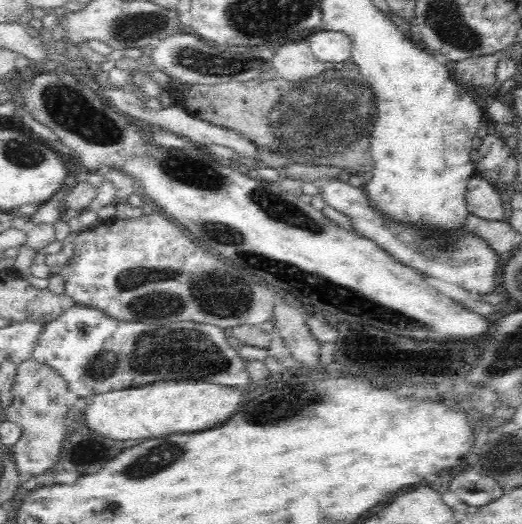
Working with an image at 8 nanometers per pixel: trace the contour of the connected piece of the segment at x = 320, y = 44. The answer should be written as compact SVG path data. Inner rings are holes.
M319 29L308 39L313 56L325 64L346 62L350 58L351 40L344 33Z

